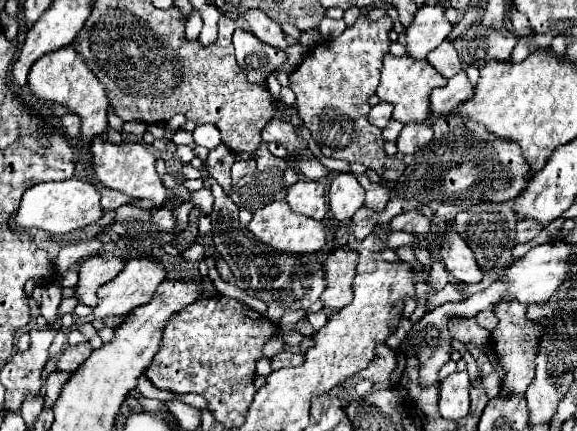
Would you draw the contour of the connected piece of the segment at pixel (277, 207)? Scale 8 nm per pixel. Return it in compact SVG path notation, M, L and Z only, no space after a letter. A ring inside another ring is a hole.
M285 200L281 202L271 202L259 210L253 212L253 218L247 226L247 230L265 246L269 246L271 250L279 250L283 254L311 254L317 252L325 246L327 236L325 236L325 226L323 222L317 222L313 218L295 214L289 204Z

